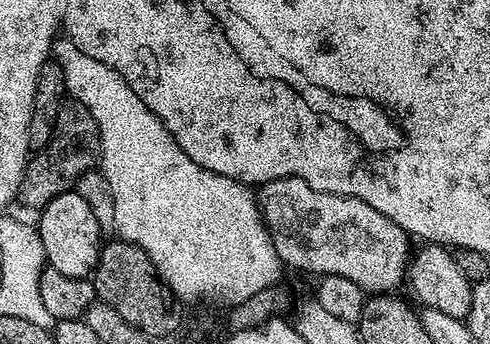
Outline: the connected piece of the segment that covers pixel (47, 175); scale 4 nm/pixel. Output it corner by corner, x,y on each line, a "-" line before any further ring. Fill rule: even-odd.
74,99
59,109
55,117
55,130
47,141
47,146
39,154
32,156
23,172
23,182
19,184
18,200
24,201
34,211
42,210
54,197
68,192
84,173
96,164
99,157
99,129
93,115
83,104

